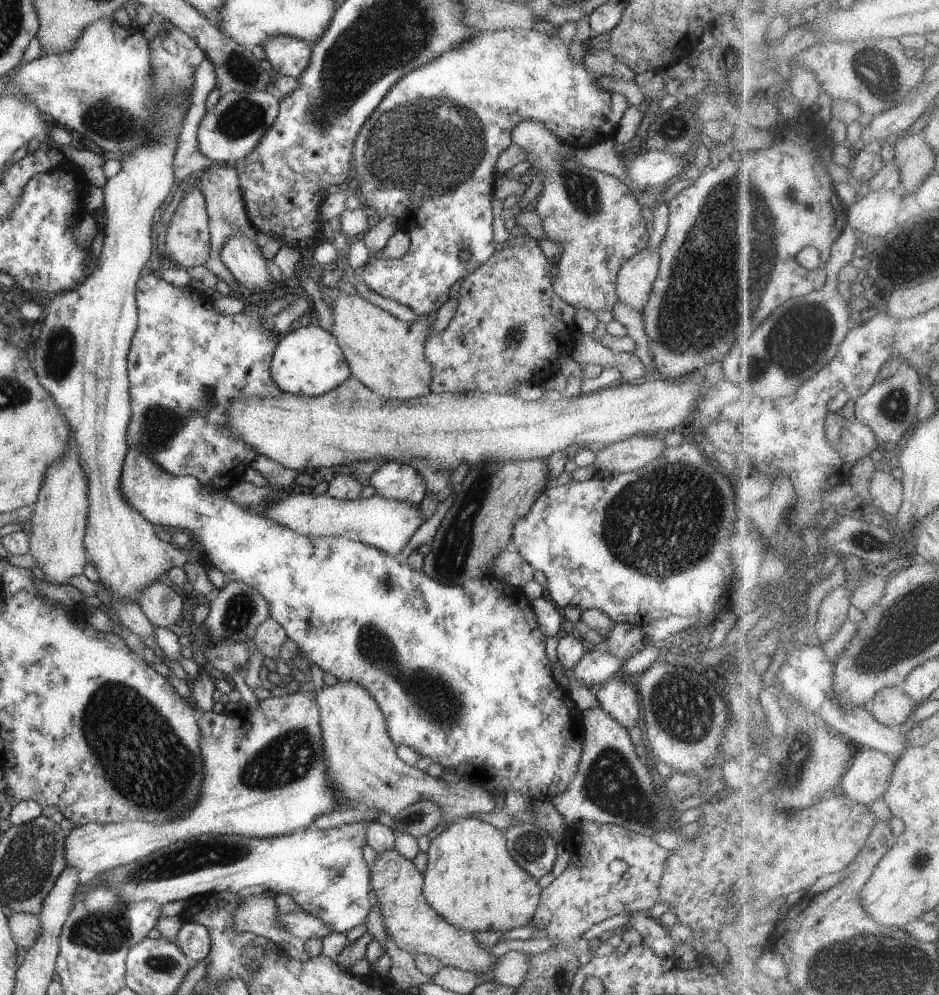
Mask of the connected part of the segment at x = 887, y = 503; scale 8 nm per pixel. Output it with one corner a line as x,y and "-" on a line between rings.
878,467
873,473
870,492
870,500
872,500
872,504
878,507
880,512
898,517
905,502
903,480
899,480
894,474
884,472

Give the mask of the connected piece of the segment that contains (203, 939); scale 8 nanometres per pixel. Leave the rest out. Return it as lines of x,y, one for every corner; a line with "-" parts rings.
185,921
182,930
178,932
175,944
190,960
200,963
208,957
208,952
210,952
210,934
204,926

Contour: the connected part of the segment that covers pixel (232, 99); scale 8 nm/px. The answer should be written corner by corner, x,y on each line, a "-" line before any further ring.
252,90
248,92
230,92
219,99
218,104
206,112
198,128
198,148
210,160
218,163
234,164
244,160
258,148
262,136
272,128
279,114
279,101
272,92

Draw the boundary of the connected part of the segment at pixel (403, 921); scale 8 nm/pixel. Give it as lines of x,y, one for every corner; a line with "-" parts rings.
395,849
382,852
369,872
372,894
376,895
375,902
378,902
384,917
383,926
398,948
412,955
432,956
443,967
464,972
478,974
496,966
500,957
495,957
490,949
482,948
482,944
476,942
474,932
454,928
426,902
422,893
423,873
416,869
412,861
401,856

